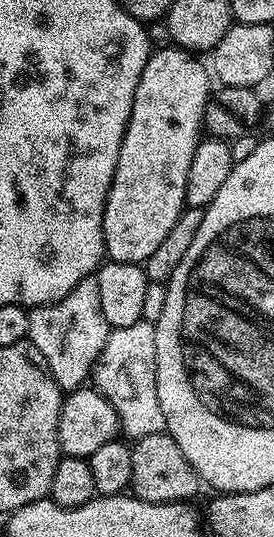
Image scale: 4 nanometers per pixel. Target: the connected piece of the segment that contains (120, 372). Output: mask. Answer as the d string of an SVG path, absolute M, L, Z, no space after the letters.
M138 321L133 327L111 329L93 370L93 385L101 396L117 411L122 432L128 438L138 439L157 435L166 430L165 415L157 399L157 343L155 327L150 321Z

